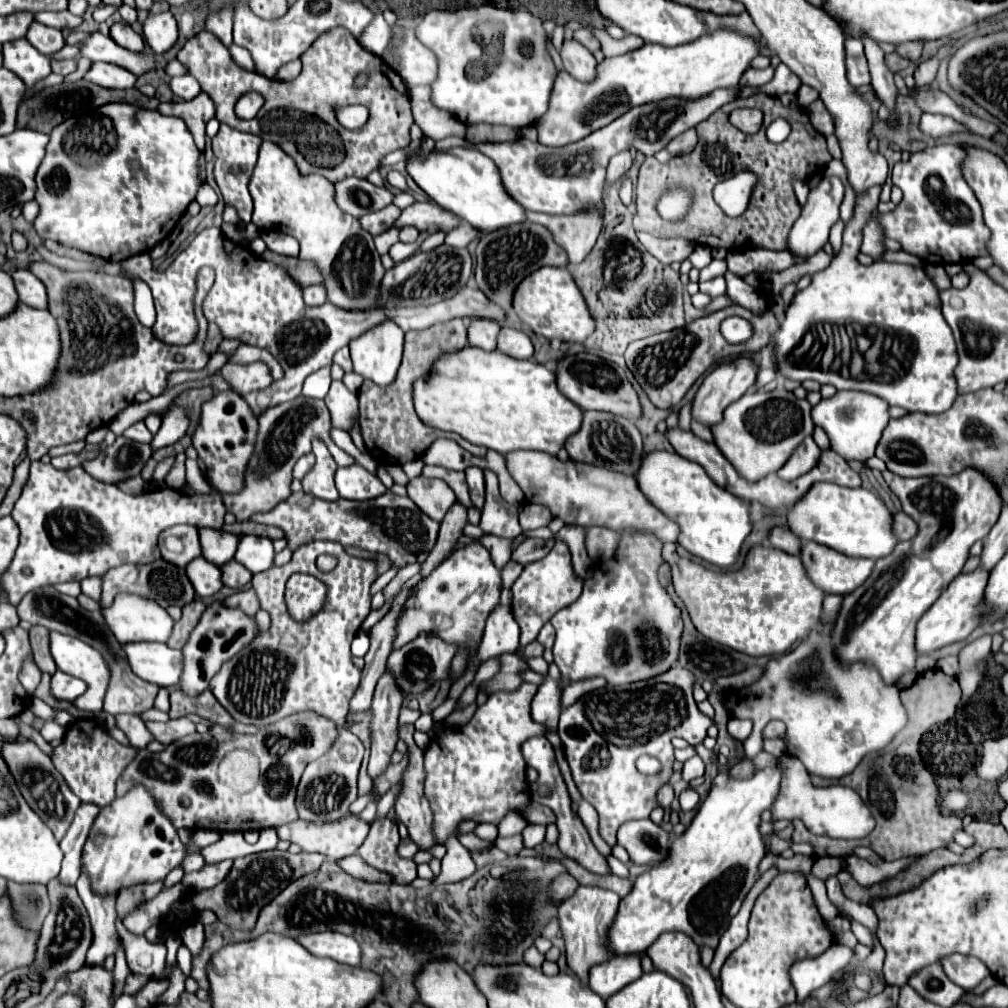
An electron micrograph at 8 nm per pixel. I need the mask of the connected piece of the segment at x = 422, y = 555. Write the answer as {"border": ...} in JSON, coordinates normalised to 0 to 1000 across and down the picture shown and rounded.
{"border":[[[302,488],[288,490],[288,494],[276,498],[266,508],[250,510],[252,518],[272,520],[284,528],[288,534],[286,544],[294,546],[298,540],[308,536],[331,536],[339,542],[355,542],[365,548],[381,548],[387,552],[391,562],[403,562],[409,558],[421,558],[425,548],[431,544],[437,520],[425,514],[405,492],[397,494],[383,488],[371,496],[363,498],[323,498]]]}

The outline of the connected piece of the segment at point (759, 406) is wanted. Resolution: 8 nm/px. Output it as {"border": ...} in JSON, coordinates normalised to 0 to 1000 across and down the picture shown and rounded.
{"border":[[[776,383],[766,389],[742,389],[732,399],[724,401],[718,407],[718,417],[706,425],[708,440],[728,460],[728,464],[746,478],[776,464],[794,438],[806,429],[808,419],[804,415],[802,397],[790,395]]]}

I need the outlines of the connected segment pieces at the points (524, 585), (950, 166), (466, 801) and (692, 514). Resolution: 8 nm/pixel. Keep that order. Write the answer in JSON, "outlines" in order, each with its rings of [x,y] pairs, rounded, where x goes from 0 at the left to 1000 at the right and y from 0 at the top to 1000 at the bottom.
{"outlines":[[[[554,536],[544,552],[522,560],[516,573],[508,581],[508,605],[518,625],[516,639],[522,641],[528,635],[532,635],[536,623],[548,613],[548,609],[567,599],[575,589],[577,589],[577,573],[573,573],[567,563],[563,542]]],[[[933,143],[927,147],[919,147],[915,151],[909,151],[903,155],[901,161],[891,161],[885,167],[885,181],[897,190],[895,200],[881,212],[873,212],[875,226],[879,228],[879,234],[885,238],[891,238],[895,242],[895,248],[911,254],[919,262],[958,262],[964,260],[970,254],[978,252],[978,224],[974,220],[974,208],[970,204],[970,198],[958,179],[954,177],[954,161],[958,157],[958,149],[944,143]]],[[[518,677],[512,685],[496,685],[488,687],[484,694],[472,704],[468,714],[460,720],[442,720],[438,718],[433,730],[427,734],[425,744],[421,746],[421,790],[427,796],[429,804],[429,829],[435,837],[442,837],[446,829],[454,831],[454,817],[458,813],[472,813],[472,815],[490,815],[494,817],[496,812],[506,804],[518,804],[522,796],[526,796],[524,778],[520,772],[522,756],[518,750],[518,736],[526,730],[540,729],[541,722],[532,718],[526,712],[526,696],[530,692],[534,682],[526,677]]],[[[647,448],[641,452],[641,458],[637,458],[633,478],[649,502],[675,520],[677,528],[673,538],[677,544],[714,563],[724,563],[732,556],[734,544],[746,528],[742,500],[710,482],[694,460],[688,460],[671,448]]]]}

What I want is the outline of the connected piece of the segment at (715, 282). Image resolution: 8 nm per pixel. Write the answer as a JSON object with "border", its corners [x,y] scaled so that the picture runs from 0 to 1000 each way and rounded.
{"border":[[[716,274],[706,276],[706,278],[702,278],[702,280],[694,280],[694,290],[702,292],[702,294],[706,294],[706,296],[716,294],[716,292],[720,292],[720,280],[718,280]]]}

